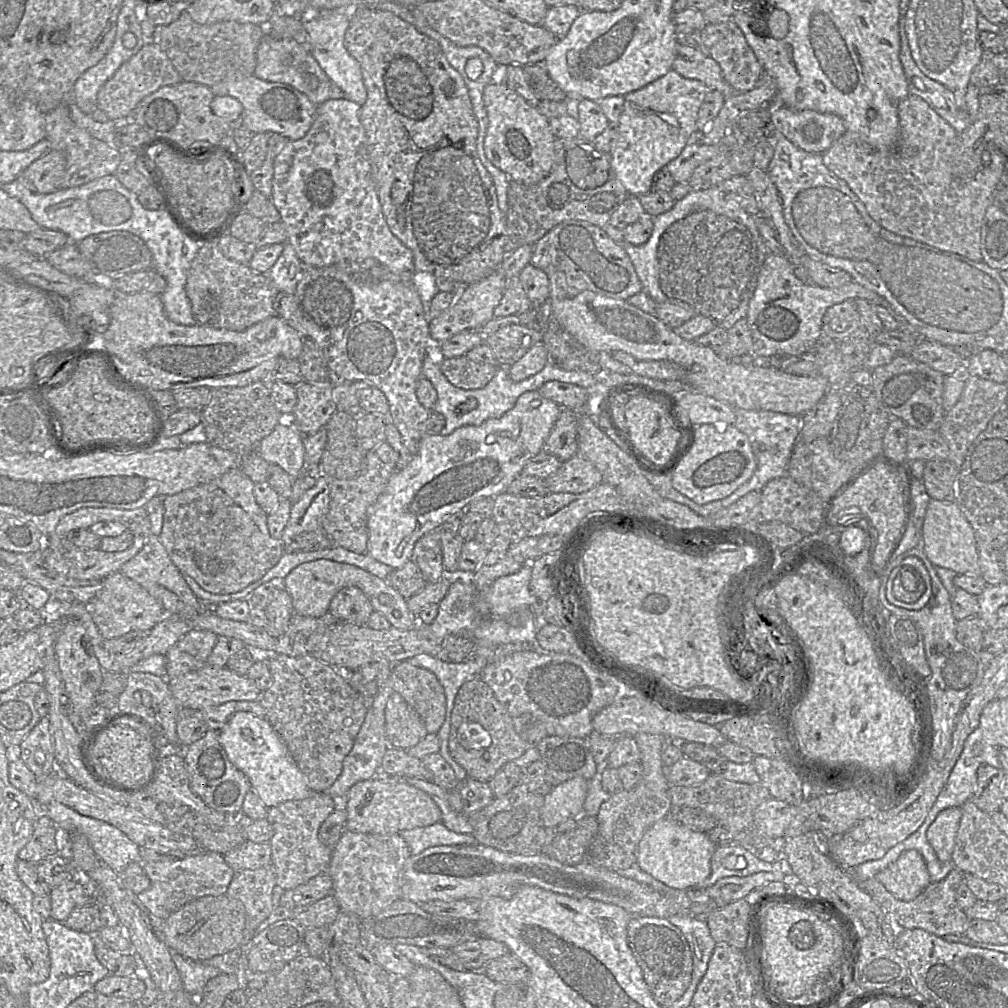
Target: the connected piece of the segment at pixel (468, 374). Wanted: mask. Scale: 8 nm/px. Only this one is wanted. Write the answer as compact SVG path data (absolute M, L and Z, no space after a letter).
M466 356L446 358L440 370L454 386L473 390L485 387L494 377L497 365L477 363Z

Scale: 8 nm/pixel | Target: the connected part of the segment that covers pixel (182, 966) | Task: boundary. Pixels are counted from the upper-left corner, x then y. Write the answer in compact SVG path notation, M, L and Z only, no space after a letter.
M173 953L173 963L180 974L184 990L197 999L206 984L222 972L202 962L195 962Z

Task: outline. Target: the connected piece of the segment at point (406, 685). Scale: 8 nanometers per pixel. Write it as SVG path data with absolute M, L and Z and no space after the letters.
M408 660L394 663L389 678L384 684L388 684L396 693L419 714L428 733L438 733L446 713L446 698L444 688L437 677L429 670L412 665Z

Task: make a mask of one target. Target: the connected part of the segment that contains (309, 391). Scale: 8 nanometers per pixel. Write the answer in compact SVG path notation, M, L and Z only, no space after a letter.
M303 381L295 389L297 403L290 419L304 436L314 434L327 425L338 409L333 384Z

